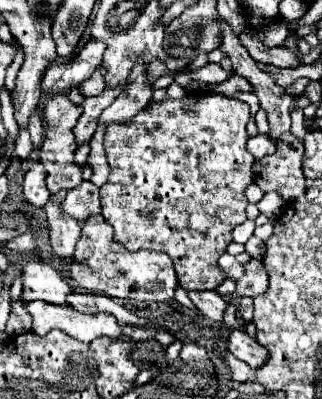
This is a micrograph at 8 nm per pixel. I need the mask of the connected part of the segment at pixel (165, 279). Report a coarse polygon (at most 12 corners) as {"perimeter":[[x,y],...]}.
{"perimeter":[[102,215],[88,217],[70,277],[118,299],[168,301],[166,253],[122,249]]}

